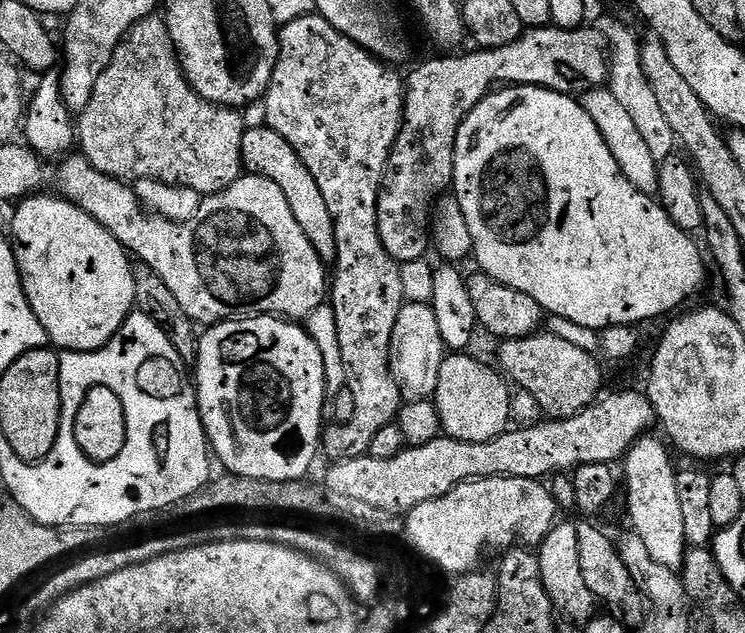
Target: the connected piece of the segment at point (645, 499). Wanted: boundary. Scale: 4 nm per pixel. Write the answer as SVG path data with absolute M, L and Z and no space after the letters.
M645 434L629 448L622 461L622 488L628 491L631 527L638 538L642 538L650 558L666 569L679 570L684 567L684 553L689 545L686 542L686 529L682 527L682 502L678 502L678 468L672 465L673 453L669 445L660 440L655 440L652 434Z

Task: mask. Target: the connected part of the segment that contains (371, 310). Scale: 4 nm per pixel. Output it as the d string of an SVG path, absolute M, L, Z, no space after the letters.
M313 14L311 16L303 16L302 18L298 18L294 22L290 22L289 24L283 25L279 29L280 33L280 53L278 54L278 62L274 66L274 74L270 78L270 86L268 87L267 92L264 93L262 97L262 105L264 104L264 120L263 123L267 125L269 128L273 128L278 134L282 134L282 138L286 138L286 142L290 142L290 146L294 146L294 150L298 154L298 158L302 158L302 162L306 162L306 170L310 170L310 174L314 174L314 182L318 182L318 190L322 190L322 198L326 198L326 206L330 210L330 214L334 218L334 242L336 243L336 259L334 261L334 267L336 267L336 276L335 272L334 275L331 277L330 280L330 303L332 306L332 315L330 317L331 323L336 323L336 344L335 347L338 351L342 354L342 366L344 367L344 382L346 385L346 391L351 396L350 401L350 413L352 412L352 417L349 418L345 424L332 424L329 423L327 427L323 429L322 432L322 452L323 455L329 456L329 461L335 462L338 460L353 460L354 458L358 458L359 456L365 455L368 451L368 447L370 446L370 442L374 439L375 435L378 434L378 430L382 430L382 426L386 426L387 424L393 423L399 417L400 414L400 406L402 403L402 397L400 395L400 391L398 390L398 386L394 382L394 378L392 377L392 371L390 370L390 362L388 361L388 352L391 349L391 334L394 331L394 322L398 319L399 311L402 310L404 304L406 303L404 298L404 291L402 290L402 278L400 277L400 264L397 261L392 259L392 255L386 251L386 249L382 246L382 238L380 237L380 231L378 230L378 218L376 217L376 207L378 206L378 198L380 197L380 182L384 179L384 174L386 169L388 168L388 160L392 156L392 147L394 146L394 142L398 138L398 134L400 133L400 128L404 124L404 90L406 87L405 81L402 79L402 76L399 76L397 69L395 67L389 66L385 61L381 60L378 56L373 56L371 52L367 52L361 44L358 42L354 42L350 39L346 34L342 34L337 28L334 26L330 26L330 22L326 22L326 18L319 14Z

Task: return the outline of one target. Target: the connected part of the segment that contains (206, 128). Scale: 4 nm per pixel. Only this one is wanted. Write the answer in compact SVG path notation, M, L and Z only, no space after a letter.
M153 14L142 18L124 35L124 40L116 48L110 66L106 66L102 78L98 78L90 102L78 116L78 148L88 159L90 166L94 166L94 170L102 170L102 174L106 174L115 180L128 182L161 180L163 184L177 184L179 188L189 188L201 194L211 194L220 192L223 188L228 188L242 175L242 138L246 131L246 123L244 124L244 120L240 116L243 115L235 108L224 108L221 104L211 104L208 100L202 99L189 86L188 80L184 76L184 70L180 67L180 56L170 38L170 30L166 26L163 15Z

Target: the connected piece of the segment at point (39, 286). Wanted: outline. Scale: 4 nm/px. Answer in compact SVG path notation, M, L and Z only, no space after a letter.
M33 194L21 199L15 205L15 208L17 207L16 213L12 216L10 239L12 249L16 251L16 257L18 258L18 270L22 278L24 293L30 302L30 310L34 310L34 318L38 318L38 322L42 322L42 330L46 330L46 334L52 339L55 347L66 352L96 352L99 348L104 348L116 337L116 331L124 324L124 319L131 316L134 311L136 299L134 298L134 274L132 273L133 261L130 259L126 249L98 221L90 218L90 214L83 212L78 205L72 204L59 194L44 195L48 194Z

